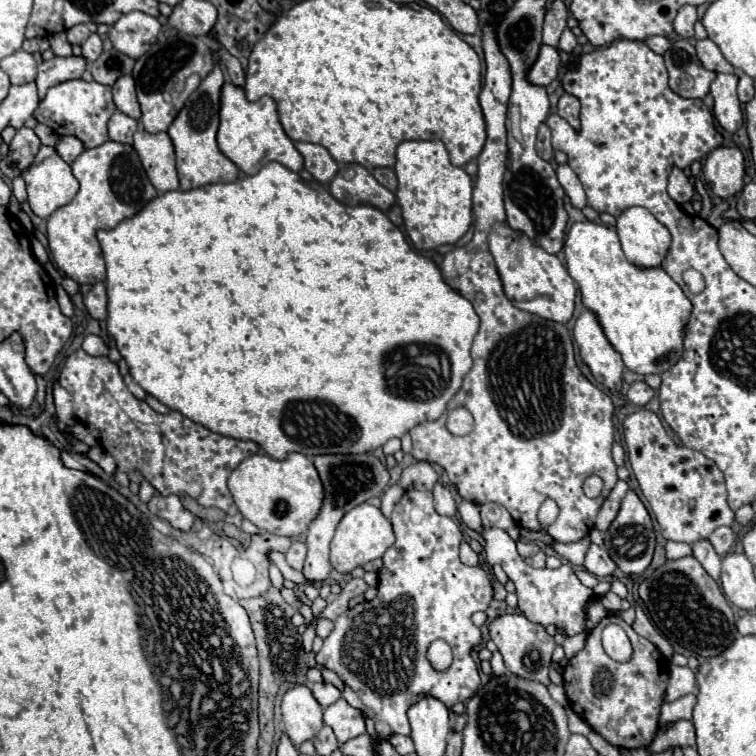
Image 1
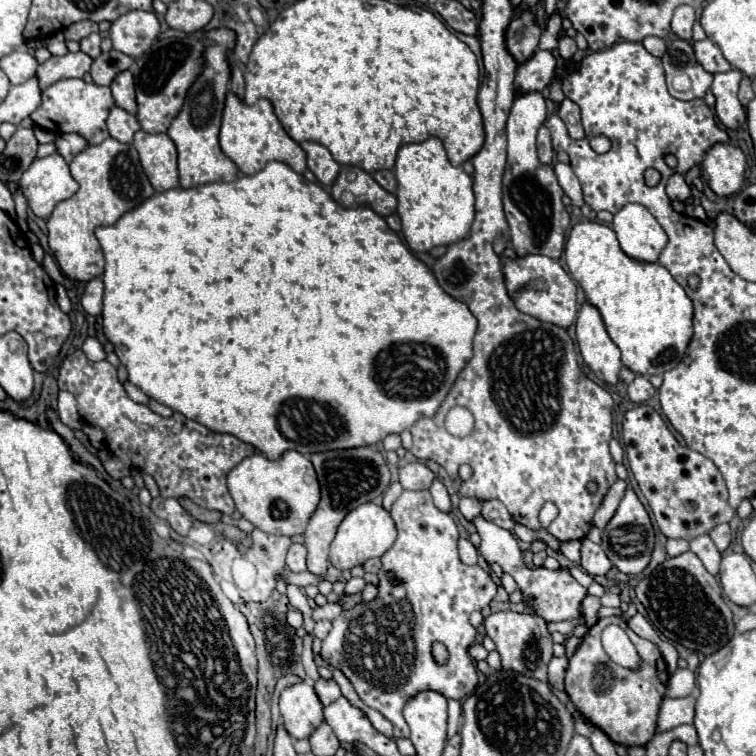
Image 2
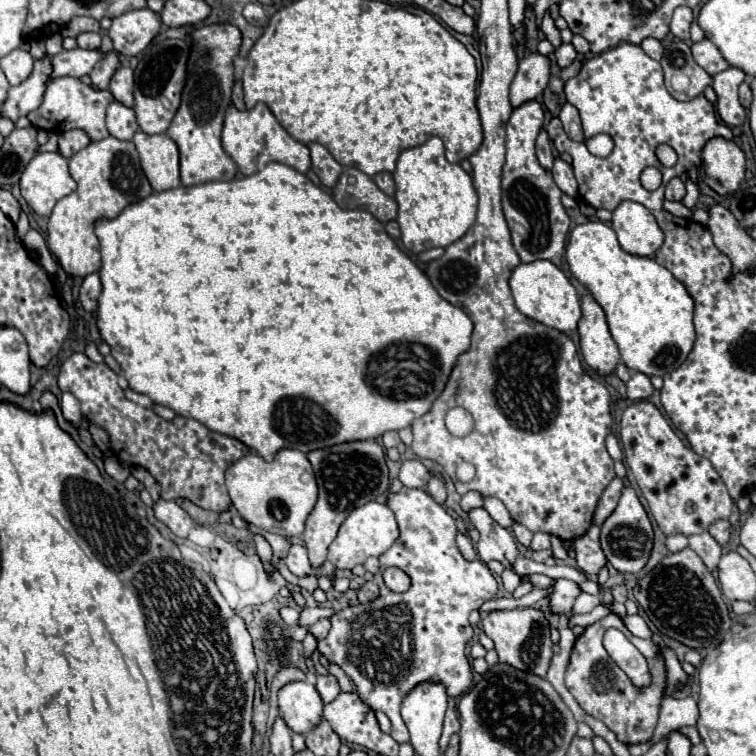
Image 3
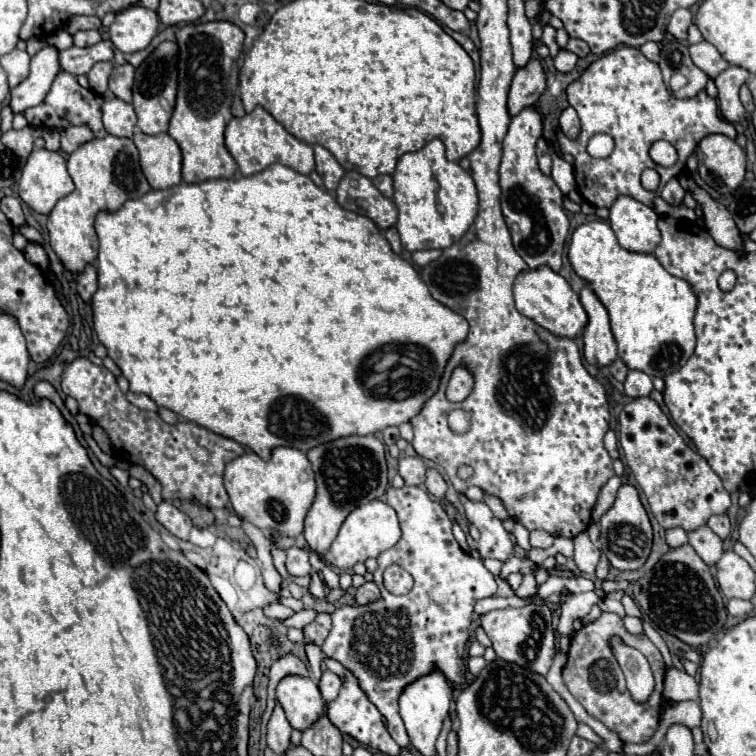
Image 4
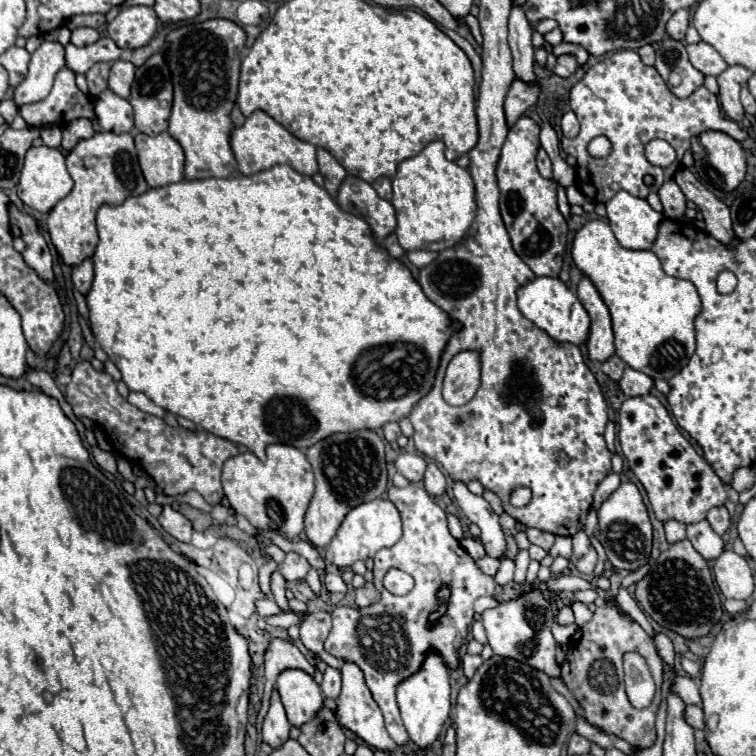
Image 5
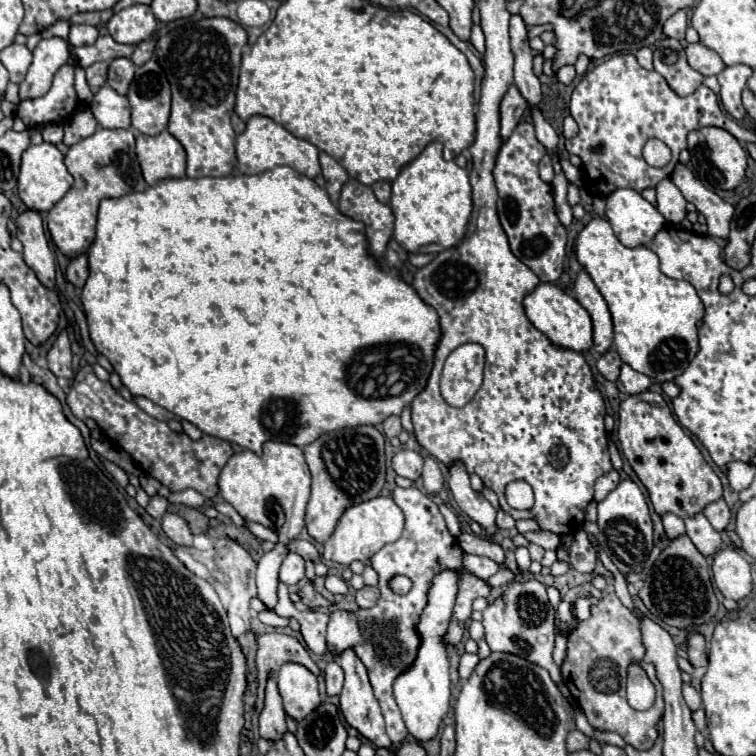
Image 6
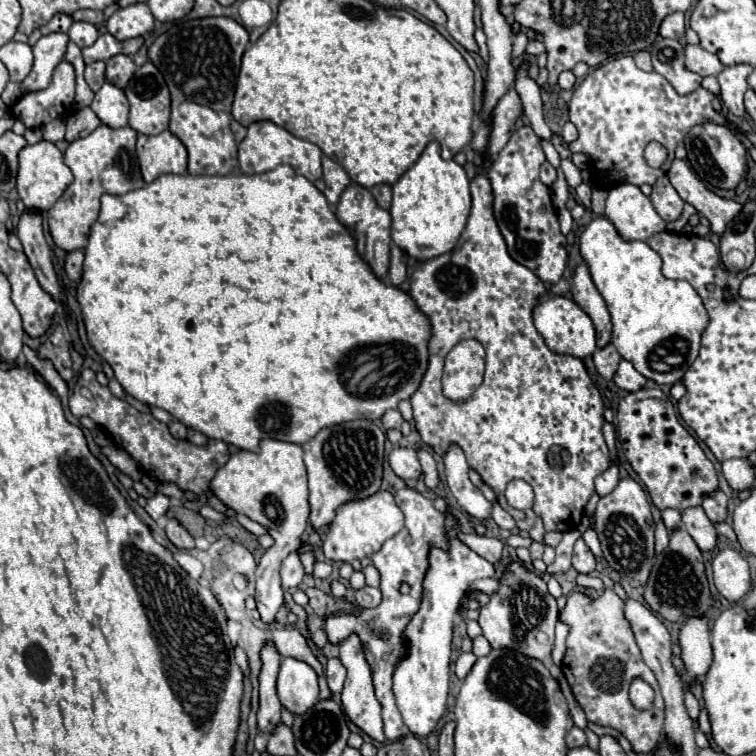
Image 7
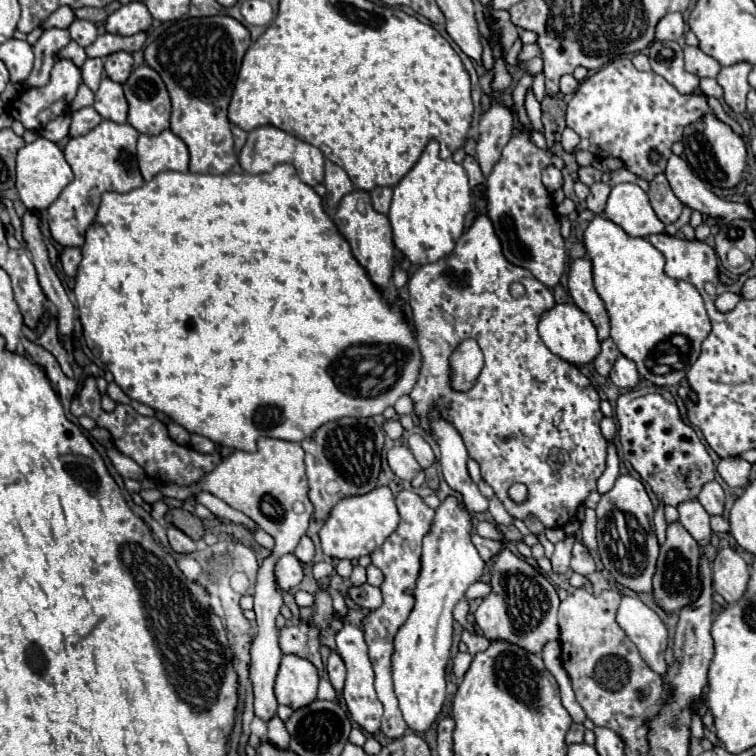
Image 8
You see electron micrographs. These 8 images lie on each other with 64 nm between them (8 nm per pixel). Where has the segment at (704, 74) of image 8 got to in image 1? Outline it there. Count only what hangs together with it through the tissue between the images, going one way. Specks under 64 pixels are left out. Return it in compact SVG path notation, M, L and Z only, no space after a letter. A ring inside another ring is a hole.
M710 38L696 42L696 54L698 54L698 60L702 62L702 66L712 72L728 72L728 74L736 72L734 66L722 56L720 48Z

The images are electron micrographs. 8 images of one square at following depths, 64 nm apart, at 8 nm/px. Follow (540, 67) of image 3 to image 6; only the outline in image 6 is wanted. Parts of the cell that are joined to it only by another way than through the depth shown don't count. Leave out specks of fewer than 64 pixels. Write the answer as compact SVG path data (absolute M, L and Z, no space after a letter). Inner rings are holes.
M510 86L506 96L500 102L500 138L502 142L508 140L508 136L514 132L516 124L522 120L526 110L528 110L526 100L520 96L516 86Z

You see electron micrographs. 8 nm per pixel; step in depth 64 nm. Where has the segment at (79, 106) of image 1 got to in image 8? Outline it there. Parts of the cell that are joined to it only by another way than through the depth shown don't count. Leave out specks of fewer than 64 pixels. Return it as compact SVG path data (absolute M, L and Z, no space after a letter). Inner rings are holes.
M56 60L52 74L50 74L50 82L42 88L26 88L24 92L18 94L18 98L14 98L12 102L6 104L6 112L12 114L12 118L20 120L24 124L26 130L42 130L52 118L56 118L62 110L66 110L70 106L70 102L74 100L78 86L82 84L82 72L80 68L72 62L72 60Z

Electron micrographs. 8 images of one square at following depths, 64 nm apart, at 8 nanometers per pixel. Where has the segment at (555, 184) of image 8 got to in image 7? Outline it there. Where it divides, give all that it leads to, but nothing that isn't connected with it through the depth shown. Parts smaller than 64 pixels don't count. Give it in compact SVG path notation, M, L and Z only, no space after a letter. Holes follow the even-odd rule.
M544 162L542 168L540 168L540 180L546 184L546 186L552 186L556 182L556 168L550 164L550 162Z

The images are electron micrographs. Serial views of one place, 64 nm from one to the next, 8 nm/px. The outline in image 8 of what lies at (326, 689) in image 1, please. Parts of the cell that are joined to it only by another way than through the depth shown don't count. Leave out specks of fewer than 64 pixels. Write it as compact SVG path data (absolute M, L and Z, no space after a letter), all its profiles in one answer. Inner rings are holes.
M332 652L332 654L328 656L326 670L328 670L330 682L332 682L332 686L336 688L336 692L342 692L342 688L344 688L344 678L346 678L346 666L344 666L344 660L340 658L338 652Z

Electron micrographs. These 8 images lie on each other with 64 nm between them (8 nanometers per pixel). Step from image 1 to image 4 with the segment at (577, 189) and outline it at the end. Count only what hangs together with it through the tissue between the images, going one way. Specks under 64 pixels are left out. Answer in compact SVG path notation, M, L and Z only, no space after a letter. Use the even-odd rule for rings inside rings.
M546 140L546 142L548 142L548 148L550 148L550 152L552 152L552 162L554 162L554 164L552 164L552 178L554 178L554 182L558 184L558 188L560 188L564 194L568 194L568 192L574 188L574 168L556 154L556 148L554 148L552 140Z

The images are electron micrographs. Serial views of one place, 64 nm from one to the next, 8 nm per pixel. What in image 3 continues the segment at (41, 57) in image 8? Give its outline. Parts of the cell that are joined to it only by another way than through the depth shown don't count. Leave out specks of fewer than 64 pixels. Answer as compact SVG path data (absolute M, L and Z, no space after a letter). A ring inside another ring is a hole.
M46 54L44 60L34 60L32 74L18 86L12 86L8 98L2 106L2 116L16 120L18 116L26 116L42 104L48 80L52 76L52 62Z

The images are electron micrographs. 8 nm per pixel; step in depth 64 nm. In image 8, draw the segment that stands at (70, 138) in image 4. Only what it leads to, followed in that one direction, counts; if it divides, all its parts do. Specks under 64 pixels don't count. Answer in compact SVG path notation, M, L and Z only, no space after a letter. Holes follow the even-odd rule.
M82 108L72 114L72 126L70 126L70 136L80 136L84 132L90 132L94 126L102 122L102 116L94 108Z

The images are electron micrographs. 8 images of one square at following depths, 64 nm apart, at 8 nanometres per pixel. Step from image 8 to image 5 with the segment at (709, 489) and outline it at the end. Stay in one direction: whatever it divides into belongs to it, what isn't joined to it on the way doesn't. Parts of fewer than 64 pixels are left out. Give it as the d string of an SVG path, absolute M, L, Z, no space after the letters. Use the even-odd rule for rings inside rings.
M720 506L720 508L712 508L712 510L708 510L706 520L710 522L712 530L718 532L718 534L724 534L724 532L728 530L728 526L730 526L730 514L728 514L726 506Z

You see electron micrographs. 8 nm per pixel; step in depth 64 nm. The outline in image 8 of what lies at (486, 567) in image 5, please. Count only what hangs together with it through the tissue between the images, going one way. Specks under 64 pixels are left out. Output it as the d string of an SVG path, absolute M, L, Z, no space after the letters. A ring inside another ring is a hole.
M454 494L446 496L436 508L432 526L422 540L420 576L416 586L408 590L408 594L416 600L414 608L394 638L394 692L406 724L416 732L428 730L442 710L446 698L446 664L452 646L452 610L468 586L482 578L486 568L486 562L480 558L476 546L470 540L470 530L470 512L458 502Z

